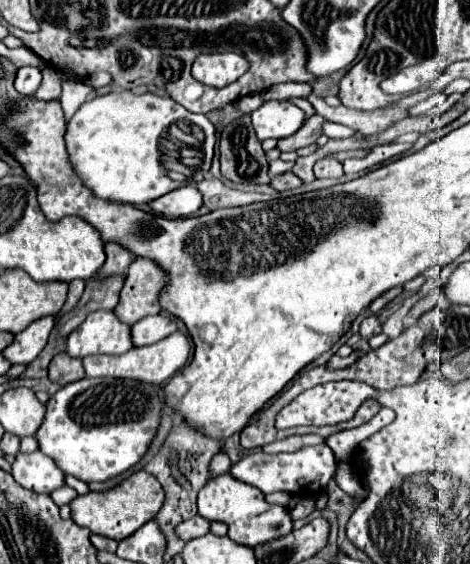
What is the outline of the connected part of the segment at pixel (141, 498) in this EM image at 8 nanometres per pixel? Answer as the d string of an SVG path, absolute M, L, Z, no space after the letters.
M145 470L133 472L129 478L121 480L115 488L109 488L105 492L87 492L71 500L71 518L75 524L89 528L93 534L101 534L113 540L123 540L131 536L135 530L139 530L143 524L153 520L153 516L163 506L165 494L161 484L151 478Z

